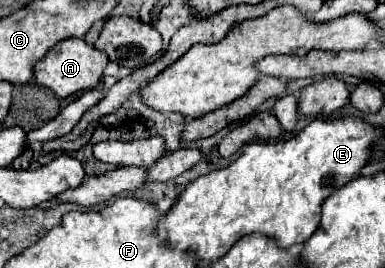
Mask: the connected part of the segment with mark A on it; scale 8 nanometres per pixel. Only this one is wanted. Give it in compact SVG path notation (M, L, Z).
M65 39L57 43L53 49L49 49L49 53L39 63L35 63L33 77L37 83L51 89L55 95L69 97L77 91L87 91L95 87L101 81L107 63L109 59L105 59L105 53L97 51L93 45L87 45L83 39Z

